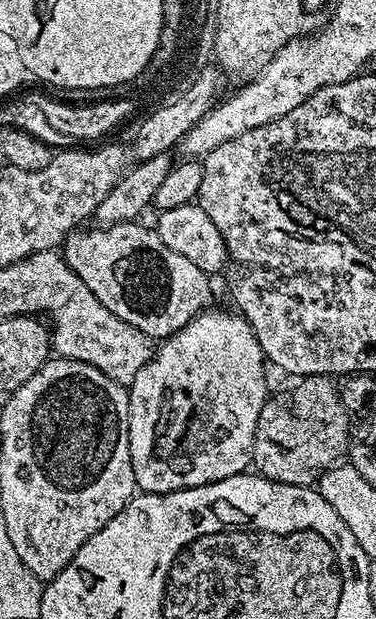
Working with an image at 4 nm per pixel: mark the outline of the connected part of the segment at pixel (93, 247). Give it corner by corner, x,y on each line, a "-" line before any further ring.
122,221
95,229
80,228
68,235
61,252
81,283
85,283
117,319
133,323
146,337
166,339
212,304
212,278
203,273
201,267
189,263
185,255
169,251
159,232
143,224

